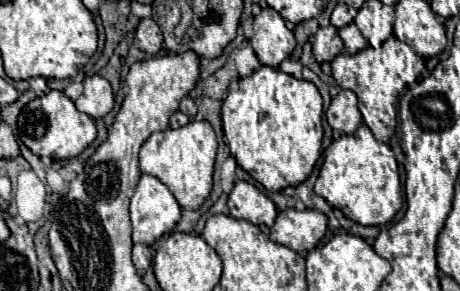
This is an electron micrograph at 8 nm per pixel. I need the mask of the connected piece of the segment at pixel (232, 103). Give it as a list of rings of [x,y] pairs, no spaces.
[[[262,65],[252,75],[242,77],[236,91],[228,91],[226,99],[222,101],[222,128],[226,144],[230,147],[230,153],[236,159],[236,163],[250,177],[254,177],[258,183],[262,183],[266,187],[266,191],[270,191],[270,193],[272,191],[282,191],[288,185],[296,187],[296,185],[300,185],[302,181],[306,181],[310,177],[310,173],[312,173],[312,169],[314,169],[314,165],[316,165],[316,161],[320,157],[320,147],[322,147],[322,97],[320,97],[320,93],[318,93],[318,89],[316,89],[314,83],[310,83],[306,79],[296,79],[296,77],[292,77],[292,75],[288,75],[288,73],[280,71],[280,69],[272,69],[272,67],[264,67]]]

